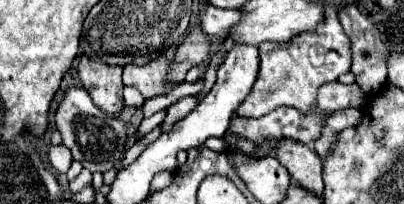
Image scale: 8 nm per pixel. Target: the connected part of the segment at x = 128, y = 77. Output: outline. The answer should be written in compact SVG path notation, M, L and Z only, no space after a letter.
M158 55L154 61L146 65L126 65L124 67L124 85L136 87L146 99L164 95L178 87L178 83L168 79L168 69L172 65L172 59L166 55Z

